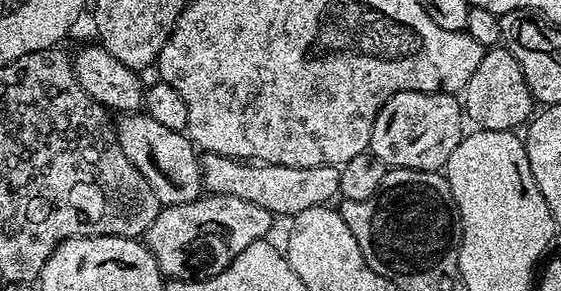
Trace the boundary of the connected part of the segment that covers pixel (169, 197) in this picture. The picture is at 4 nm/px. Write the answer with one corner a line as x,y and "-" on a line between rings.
121,114
115,119
116,139
126,152
126,160
146,176
146,184
154,188
154,196
164,206
186,204
201,197
200,154
187,133
179,134
158,124
149,114

